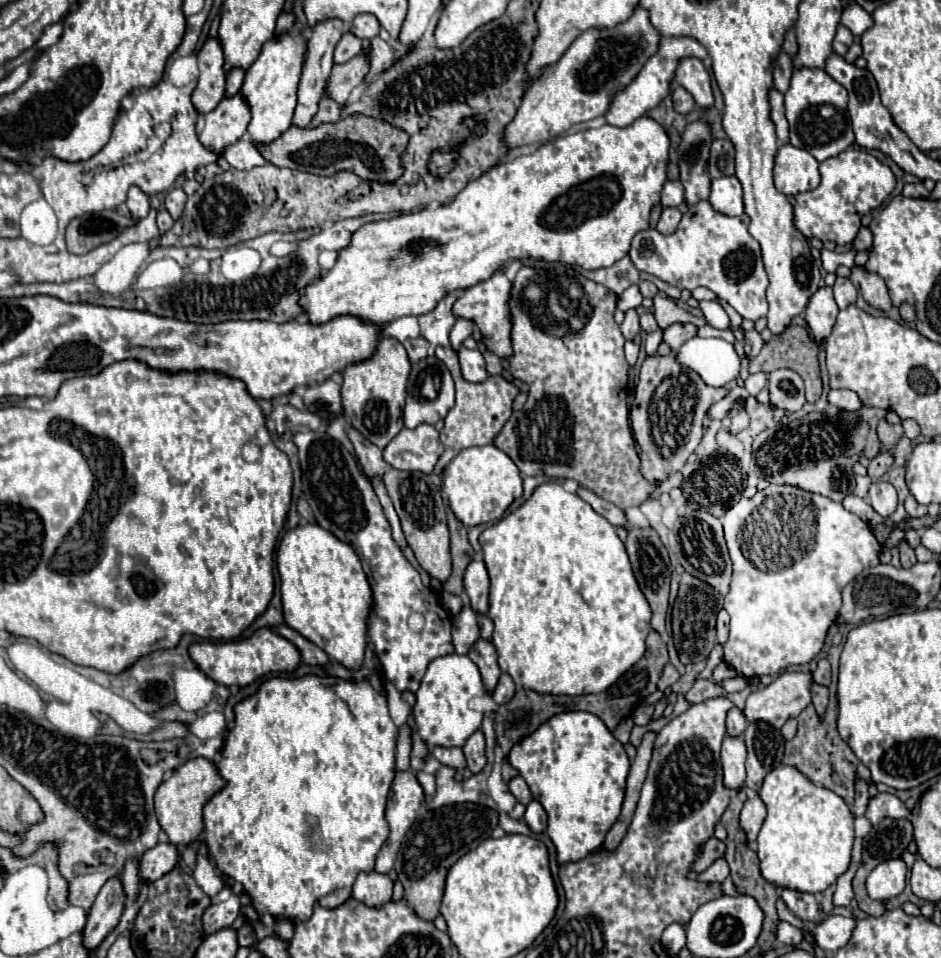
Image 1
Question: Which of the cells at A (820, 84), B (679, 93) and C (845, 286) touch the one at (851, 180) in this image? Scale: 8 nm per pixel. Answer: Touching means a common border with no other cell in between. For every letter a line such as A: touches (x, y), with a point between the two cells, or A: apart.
A: touches (835, 156)
B: apart
C: apart

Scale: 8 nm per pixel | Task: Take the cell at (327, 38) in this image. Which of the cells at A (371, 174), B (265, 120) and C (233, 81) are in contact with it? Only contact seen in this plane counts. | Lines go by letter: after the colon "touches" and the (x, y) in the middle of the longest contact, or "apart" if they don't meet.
A: touches (299, 127)
B: touches (298, 80)
C: apart

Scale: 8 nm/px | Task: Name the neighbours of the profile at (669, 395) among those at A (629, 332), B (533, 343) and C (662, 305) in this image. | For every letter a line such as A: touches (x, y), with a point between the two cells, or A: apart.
A: apart
B: touches (637, 451)
C: touches (682, 322)

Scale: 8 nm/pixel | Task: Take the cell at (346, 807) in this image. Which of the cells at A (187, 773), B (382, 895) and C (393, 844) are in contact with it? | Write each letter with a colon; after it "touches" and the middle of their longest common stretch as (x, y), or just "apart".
A: touches (211, 796)
B: touches (355, 879)
C: touches (385, 819)

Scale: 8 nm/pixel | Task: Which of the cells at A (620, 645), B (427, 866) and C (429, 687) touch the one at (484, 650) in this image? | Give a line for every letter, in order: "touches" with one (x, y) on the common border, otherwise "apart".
A: touches (496, 655)
B: apart
C: touches (479, 671)

